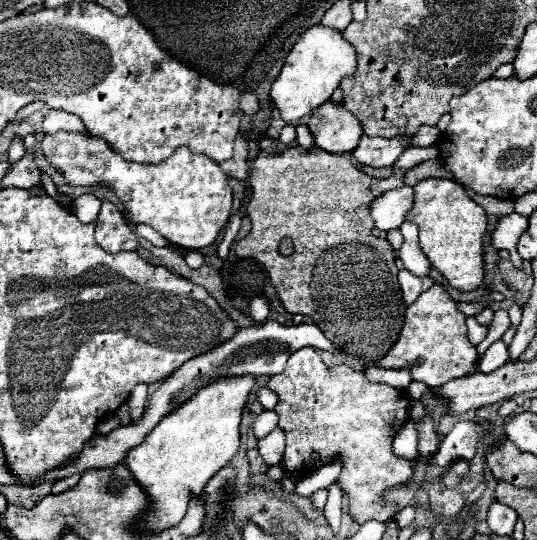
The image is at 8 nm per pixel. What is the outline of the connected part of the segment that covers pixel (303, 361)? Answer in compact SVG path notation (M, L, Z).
M315 348L293 352L285 372L271 376L269 388L279 396L275 410L279 412L279 426L287 436L283 466L303 472L303 468L311 468L311 452L319 452L323 462L343 458L343 472L337 482L349 494L351 516L359 524L373 518L379 522L393 518L395 506L385 504L381 492L407 482L411 476L411 462L395 456L391 450L399 426L409 420L409 396L387 384L373 384L363 372L355 372L345 364L333 370L327 368Z

